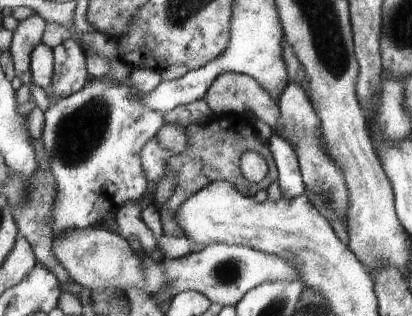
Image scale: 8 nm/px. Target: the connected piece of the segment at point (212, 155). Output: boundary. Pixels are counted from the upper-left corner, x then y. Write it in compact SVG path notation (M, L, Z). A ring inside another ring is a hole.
M244 115L217 116L201 127L190 127L186 130L186 138L188 138L186 150L182 154L173 154L164 170L164 175L172 176L176 180L170 200L158 209L164 235L182 237L184 232L180 232L174 214L178 212L178 208L184 200L188 200L189 196L196 194L208 184L224 180L232 184L240 194L254 197L260 191L266 191L268 186L278 178L276 161L272 158L269 146L260 142L254 125ZM244 152L258 152L266 160L268 174L262 182L248 182L244 178L244 174L240 170L240 158Z

